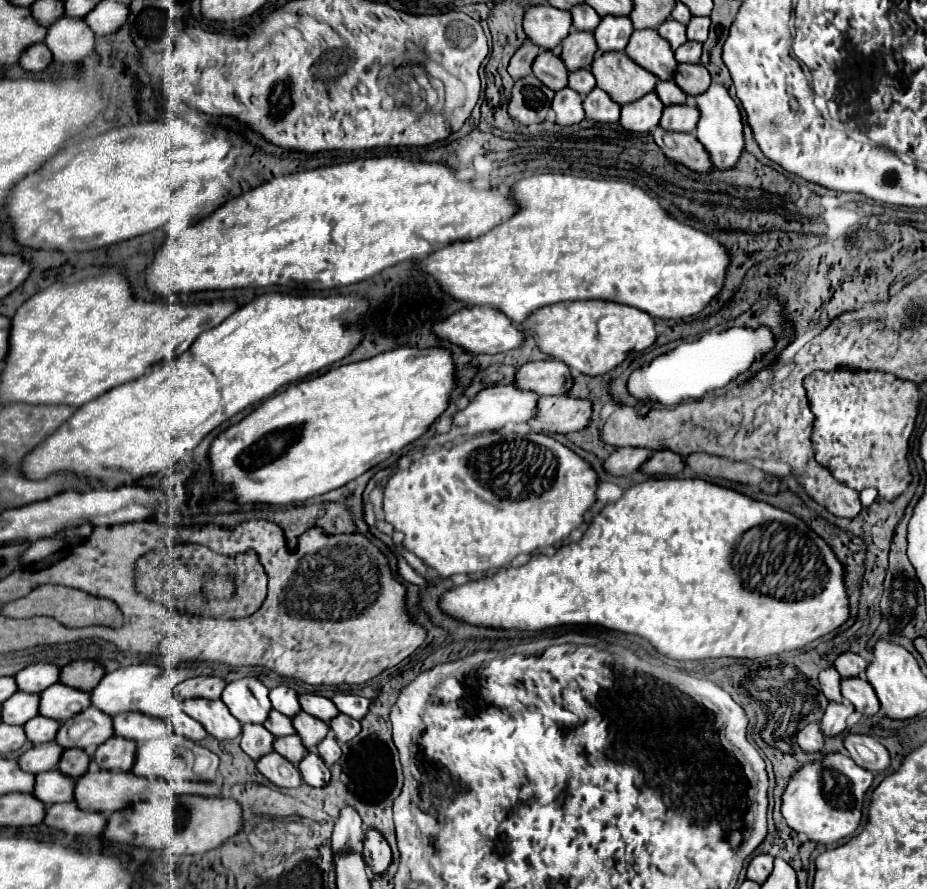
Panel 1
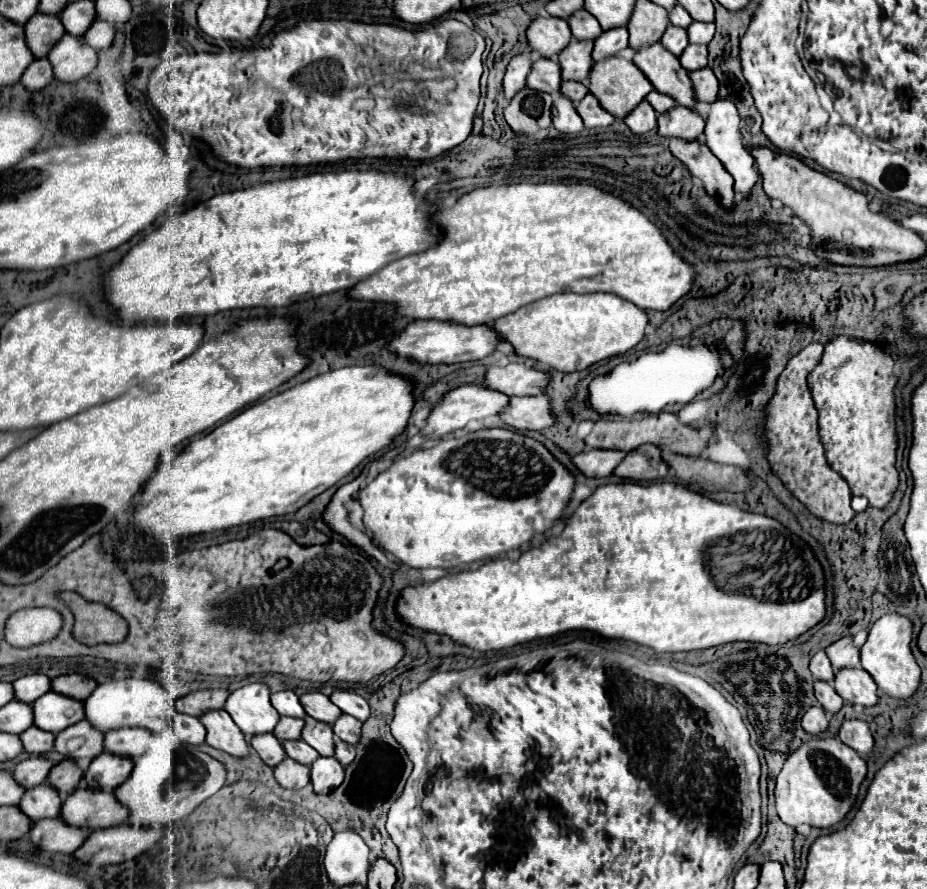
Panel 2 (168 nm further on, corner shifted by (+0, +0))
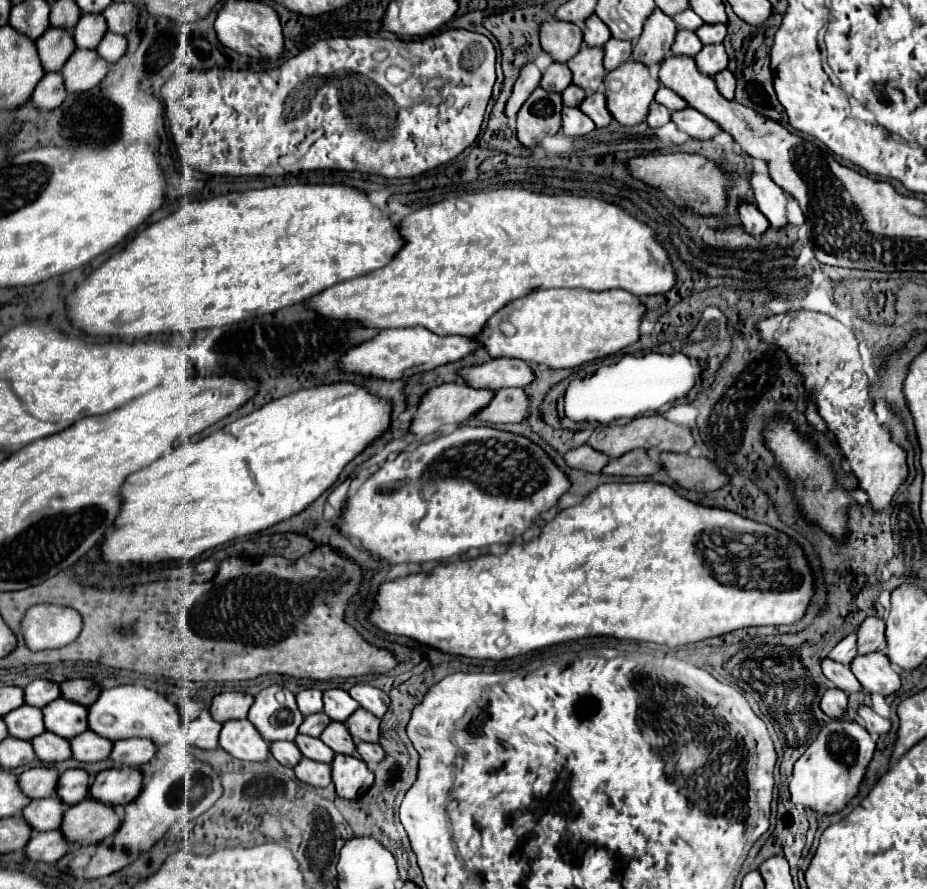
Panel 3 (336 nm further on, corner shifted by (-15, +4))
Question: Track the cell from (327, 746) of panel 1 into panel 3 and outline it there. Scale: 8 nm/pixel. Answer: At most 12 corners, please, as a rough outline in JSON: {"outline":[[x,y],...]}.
{"outline":[[359,742],[357,752],[367,764],[385,758],[383,748],[371,742]]}

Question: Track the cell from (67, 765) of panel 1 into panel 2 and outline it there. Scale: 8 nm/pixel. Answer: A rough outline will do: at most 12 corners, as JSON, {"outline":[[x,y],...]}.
{"outline":[[74,760],[58,762],[48,782],[68,796],[84,772]]}

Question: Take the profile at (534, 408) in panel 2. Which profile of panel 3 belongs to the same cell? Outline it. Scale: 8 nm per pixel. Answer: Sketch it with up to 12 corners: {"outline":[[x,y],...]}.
{"outline":[[501,388],[477,420],[523,422],[529,398],[521,388]]}

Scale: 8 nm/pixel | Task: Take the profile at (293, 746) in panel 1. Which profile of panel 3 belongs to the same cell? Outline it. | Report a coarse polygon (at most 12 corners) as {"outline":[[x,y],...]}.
{"outline":[[297,734],[305,758],[331,764],[335,752],[319,738]]}

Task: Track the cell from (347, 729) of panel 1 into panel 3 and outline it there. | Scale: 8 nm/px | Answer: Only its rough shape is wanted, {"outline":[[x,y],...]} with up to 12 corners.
{"outline":[[365,708],[347,718],[353,736],[365,742],[379,740],[379,718]]}

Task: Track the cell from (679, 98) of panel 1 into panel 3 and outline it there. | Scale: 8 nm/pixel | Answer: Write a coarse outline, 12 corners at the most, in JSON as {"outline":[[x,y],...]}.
{"outline":[[665,86],[657,90],[655,100],[669,110],[687,108],[681,96]]}

